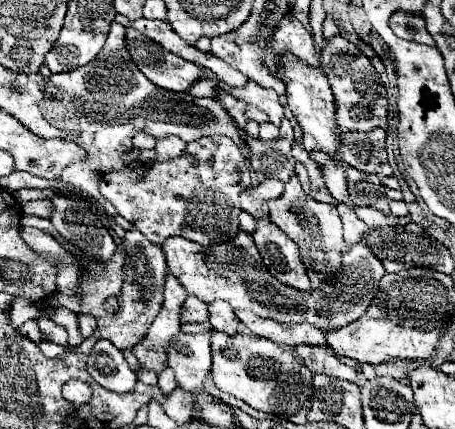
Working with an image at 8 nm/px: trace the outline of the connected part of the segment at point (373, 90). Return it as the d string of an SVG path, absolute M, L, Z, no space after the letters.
M331 37L321 49L321 69L327 73L337 101L337 121L341 121L341 131L387 129L387 91L371 61L353 43L343 37Z

